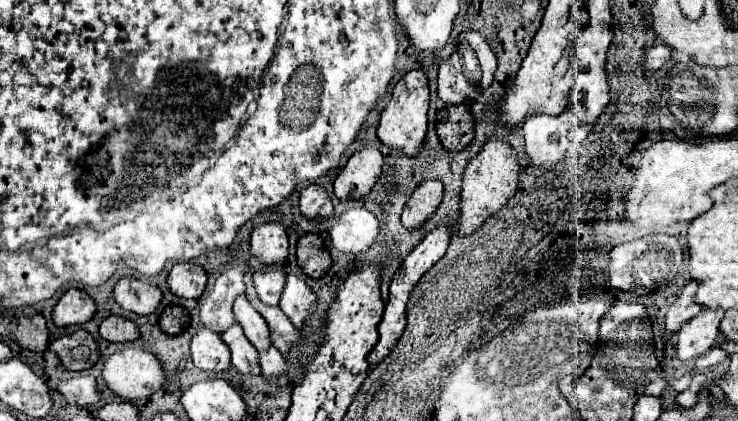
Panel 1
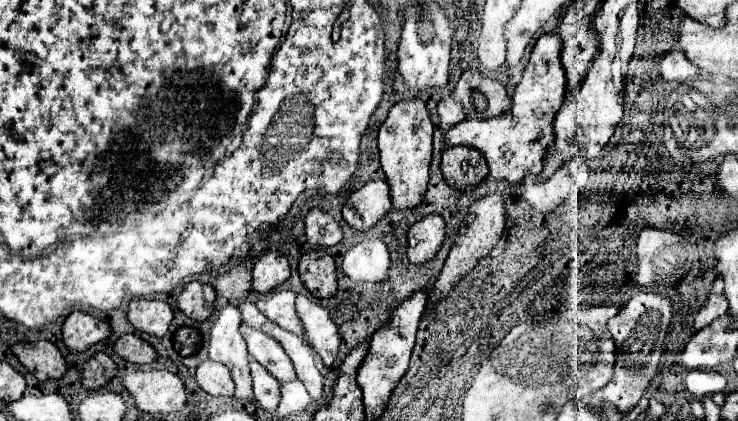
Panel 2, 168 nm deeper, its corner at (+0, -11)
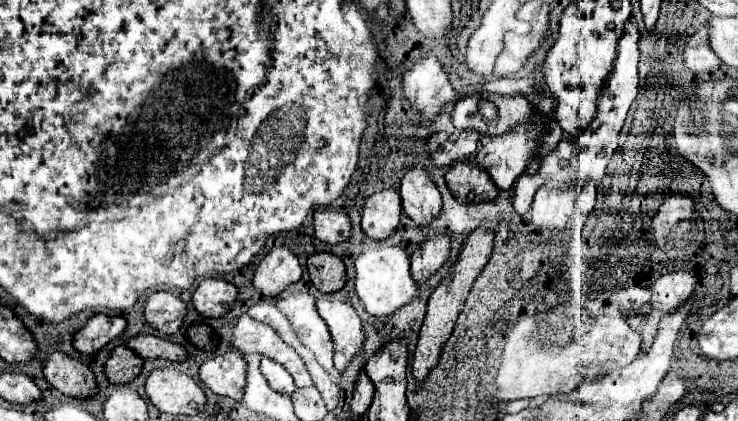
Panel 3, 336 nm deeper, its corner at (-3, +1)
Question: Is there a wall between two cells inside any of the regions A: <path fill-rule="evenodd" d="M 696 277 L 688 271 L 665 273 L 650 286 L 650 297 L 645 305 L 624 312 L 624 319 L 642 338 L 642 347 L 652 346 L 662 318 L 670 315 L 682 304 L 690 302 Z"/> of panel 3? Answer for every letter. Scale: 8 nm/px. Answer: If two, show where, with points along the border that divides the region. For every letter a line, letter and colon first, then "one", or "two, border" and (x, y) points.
A: one

